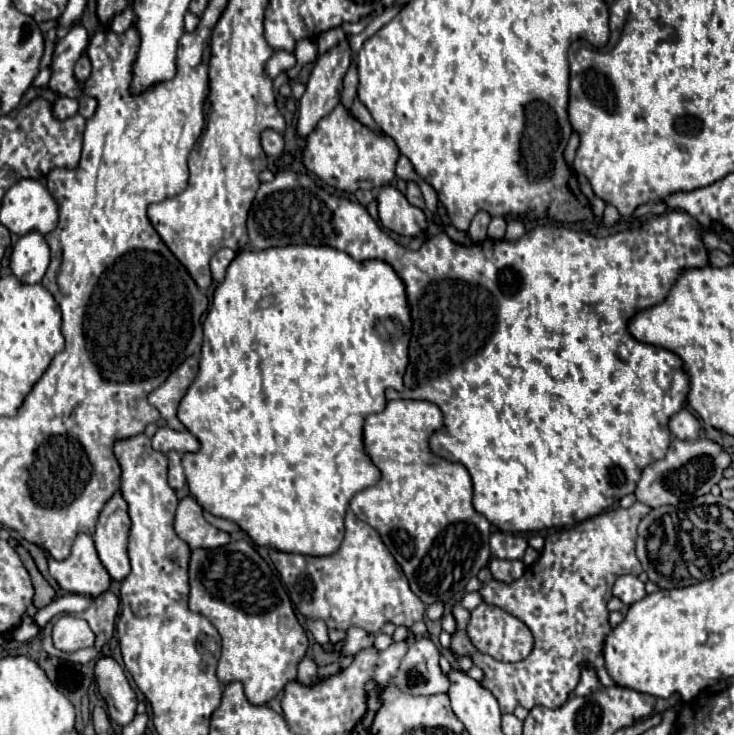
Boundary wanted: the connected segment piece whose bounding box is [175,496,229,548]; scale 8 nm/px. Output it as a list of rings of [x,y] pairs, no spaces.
[[[185,496],[177,506],[175,532],[187,540],[191,548],[217,548],[229,542],[229,534],[217,530],[203,518],[203,508],[193,496]]]

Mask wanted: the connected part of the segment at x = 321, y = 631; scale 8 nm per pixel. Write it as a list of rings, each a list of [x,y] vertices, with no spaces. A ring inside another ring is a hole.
[[[305,620],[305,626],[307,626],[307,630],[313,634],[313,638],[319,644],[327,644],[329,642],[329,638],[327,638],[327,626],[323,624],[323,620]]]

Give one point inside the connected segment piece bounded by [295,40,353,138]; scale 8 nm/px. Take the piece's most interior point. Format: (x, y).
(323, 91)

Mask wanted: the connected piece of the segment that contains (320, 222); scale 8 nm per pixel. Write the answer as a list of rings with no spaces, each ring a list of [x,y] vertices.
[[[277,172],[273,182],[265,182],[259,186],[257,196],[253,200],[249,218],[247,218],[247,232],[249,232],[249,244],[253,250],[265,250],[273,246],[287,246],[287,244],[313,244],[313,246],[333,246],[337,250],[347,252],[355,260],[383,260],[395,268],[395,272],[403,278],[407,286],[407,298],[411,306],[411,318],[413,318],[413,336],[409,344],[409,366],[405,372],[405,388],[401,390],[399,398],[411,398],[411,400],[429,400],[439,406],[445,418],[445,430],[431,436],[431,450],[447,460],[461,462],[471,478],[473,478],[473,506],[479,514],[483,514],[491,524],[495,524],[501,532],[537,532],[547,528],[561,528],[577,524],[579,520],[587,520],[591,516],[597,516],[599,512],[615,506],[621,496],[635,492],[635,486],[639,482],[641,470],[651,464],[651,460],[661,460],[671,444],[671,432],[669,432],[669,418],[683,408],[689,394],[689,376],[685,372],[683,360],[665,348],[643,344],[635,340],[627,332],[629,320],[659,302],[663,302],[677,282],[679,274],[687,268],[703,268],[709,264],[709,252],[703,246],[703,226],[687,212],[681,210],[669,210],[655,220],[645,220],[639,228],[631,228],[625,232],[617,232],[605,238],[587,236],[583,232],[575,232],[565,226],[535,226],[527,234],[523,234],[519,240],[483,240],[479,244],[457,244],[453,242],[445,232],[439,232],[433,240],[425,242],[419,250],[407,250],[399,246],[393,238],[389,238],[379,224],[369,216],[365,206],[351,202],[349,198],[333,196],[319,188],[315,180],[311,180],[307,174],[295,174],[295,172]]]

